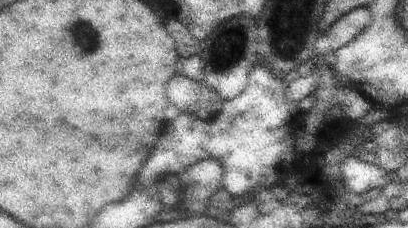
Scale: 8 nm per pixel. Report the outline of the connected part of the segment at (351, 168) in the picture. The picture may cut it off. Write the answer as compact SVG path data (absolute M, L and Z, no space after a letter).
M347 156L340 165L342 183L348 191L361 195L371 189L382 189L390 180L387 173L379 164L374 165L361 161L358 157Z

